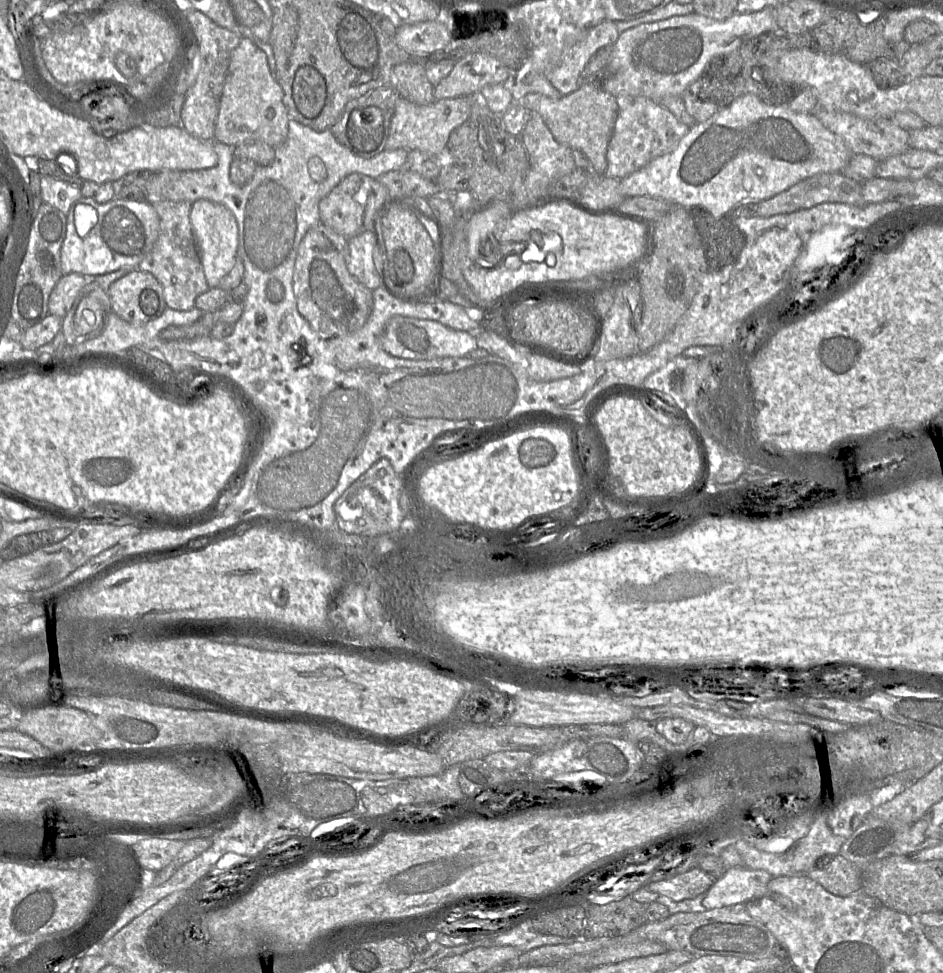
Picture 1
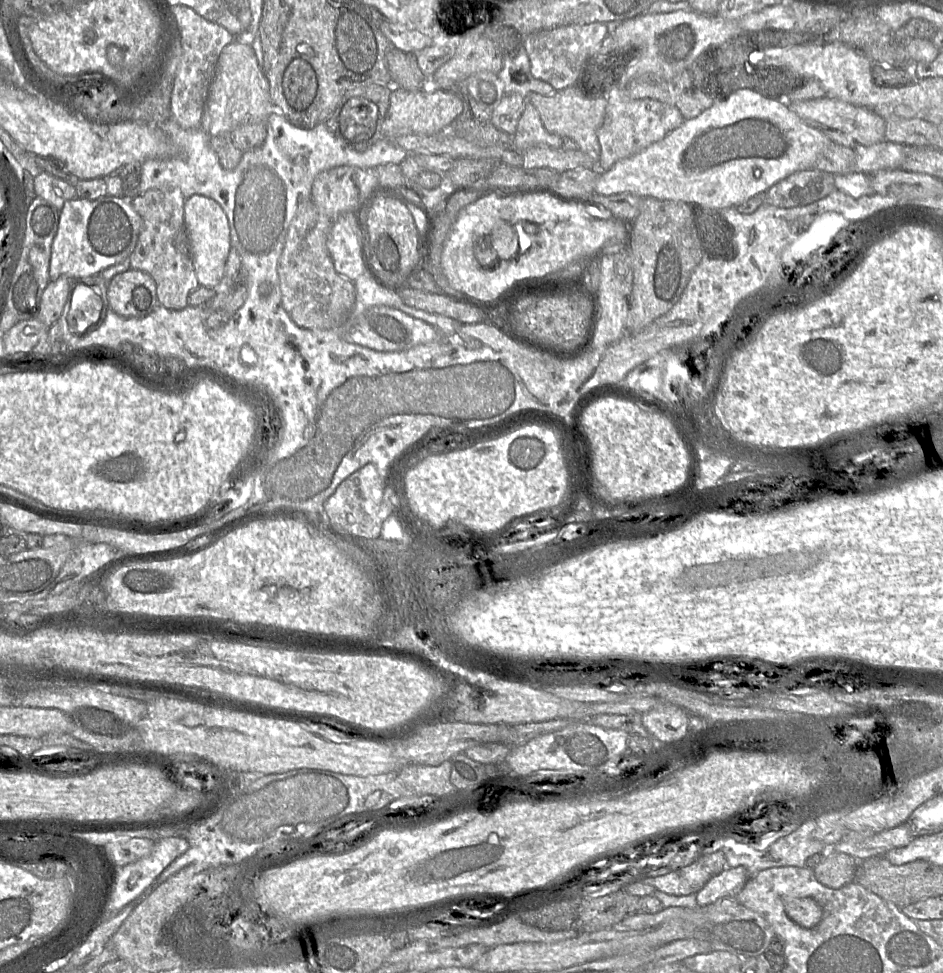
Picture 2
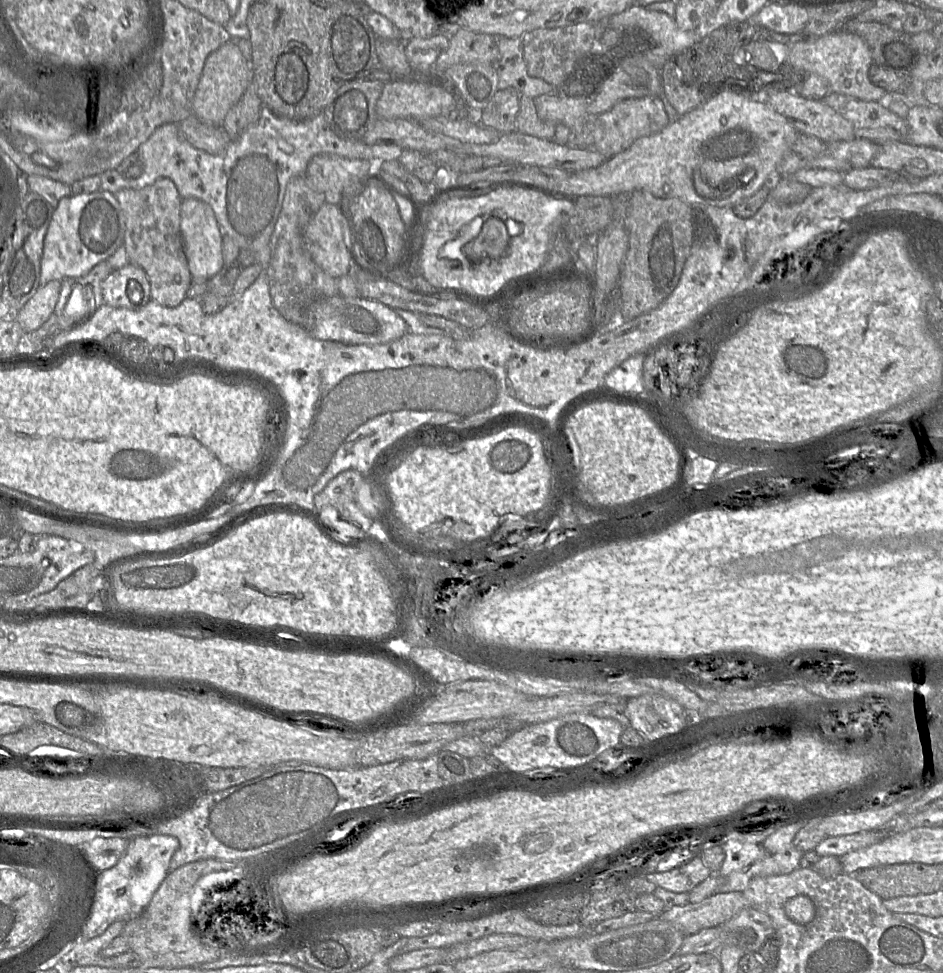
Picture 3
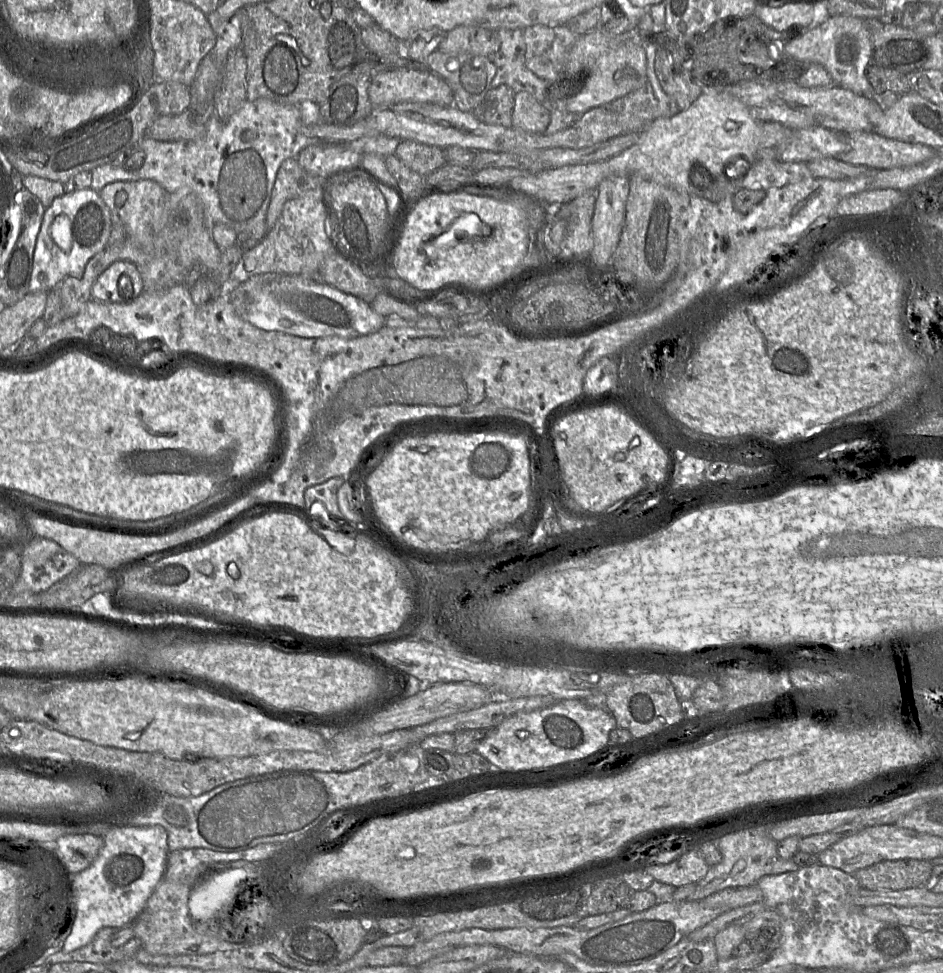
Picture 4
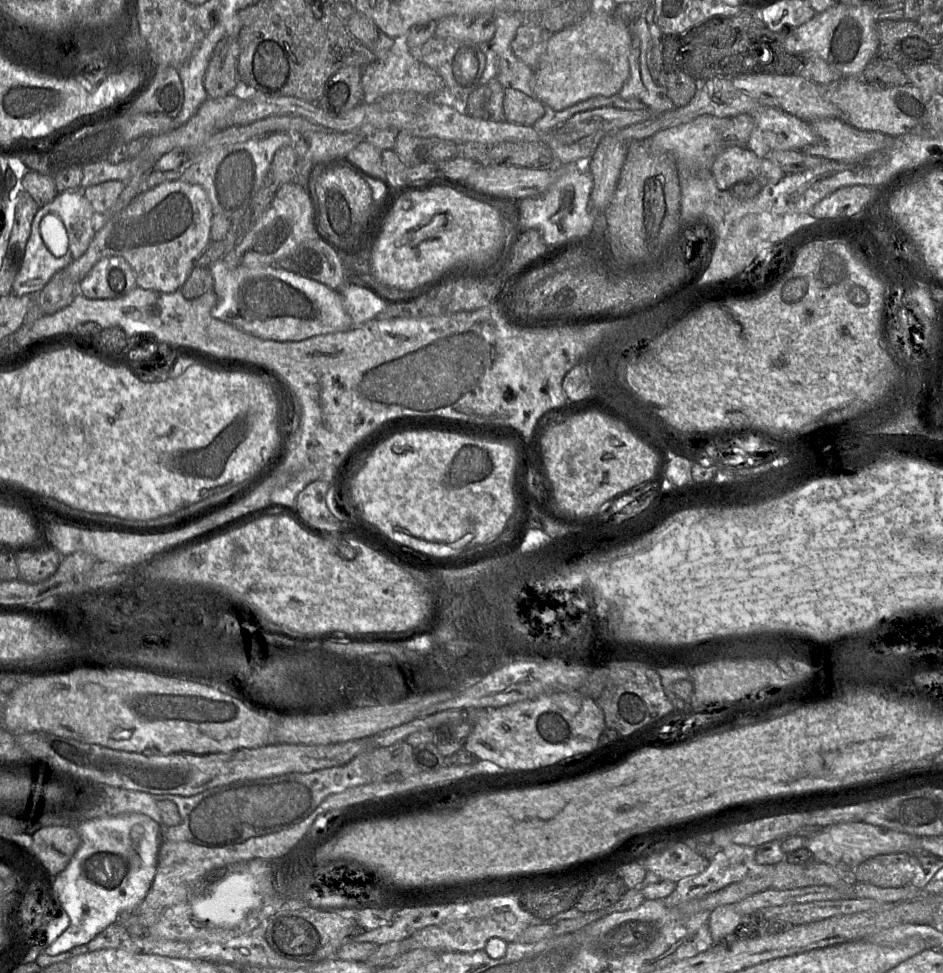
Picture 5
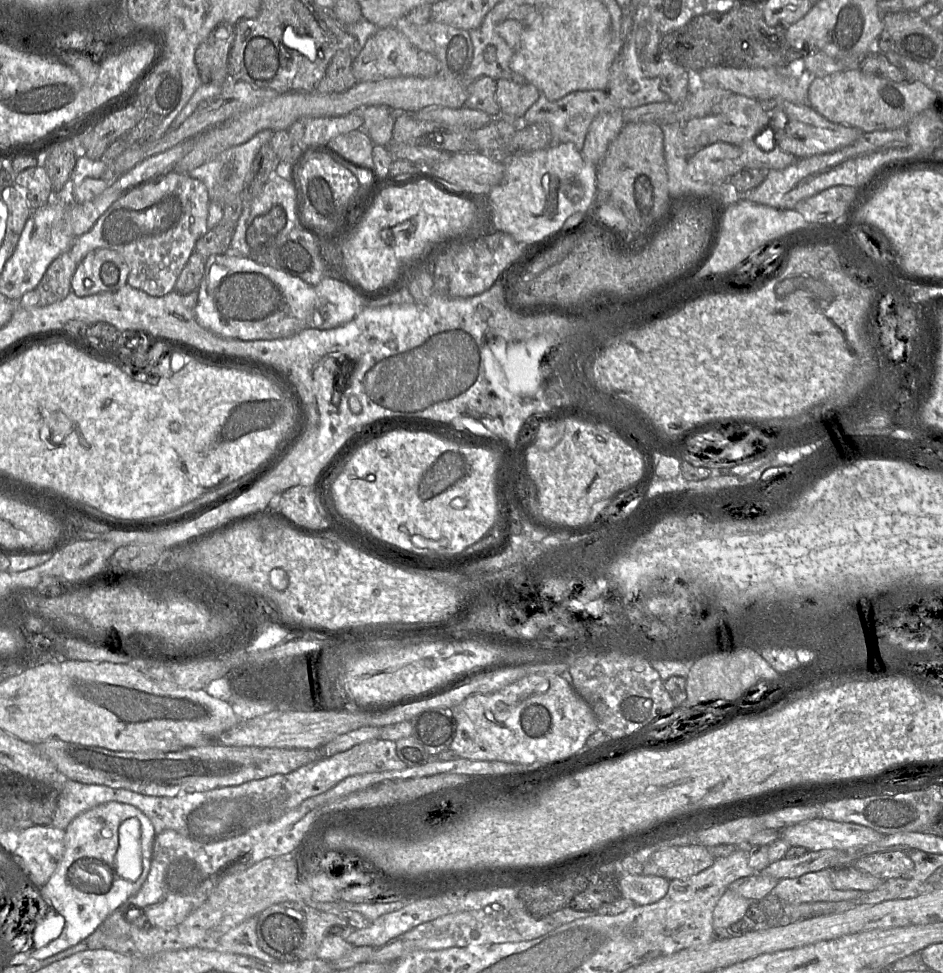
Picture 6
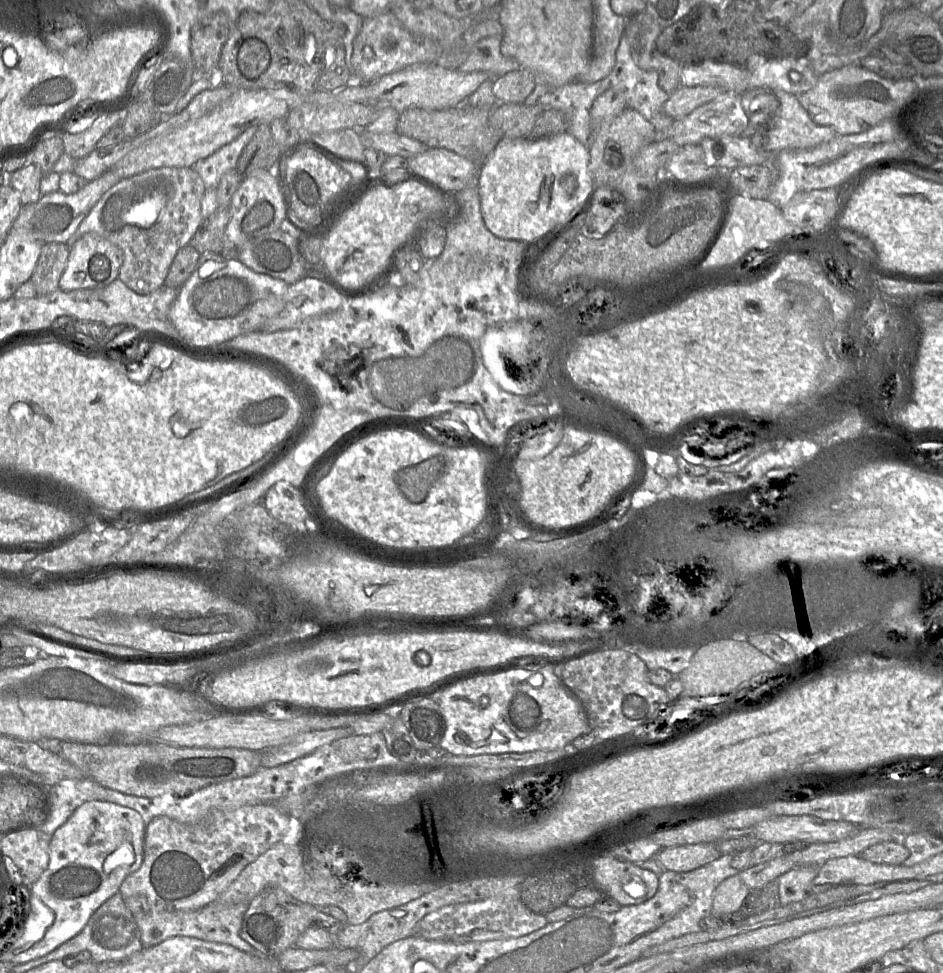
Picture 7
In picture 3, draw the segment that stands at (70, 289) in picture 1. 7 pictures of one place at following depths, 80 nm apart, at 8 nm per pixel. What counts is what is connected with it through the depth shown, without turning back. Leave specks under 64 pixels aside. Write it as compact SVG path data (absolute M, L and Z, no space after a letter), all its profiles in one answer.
M50 281L46 285L40 285L36 293L18 311L16 320L25 333L33 332L48 320L57 304L60 289L61 281Z

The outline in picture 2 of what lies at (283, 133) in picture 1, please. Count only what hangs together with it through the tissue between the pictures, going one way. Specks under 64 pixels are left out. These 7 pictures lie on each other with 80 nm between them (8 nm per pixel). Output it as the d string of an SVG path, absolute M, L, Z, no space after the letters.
M235 38L223 48L219 56L206 98L200 128L209 136L228 135L241 124L266 121L273 111L276 110L271 102L269 82L253 48Z

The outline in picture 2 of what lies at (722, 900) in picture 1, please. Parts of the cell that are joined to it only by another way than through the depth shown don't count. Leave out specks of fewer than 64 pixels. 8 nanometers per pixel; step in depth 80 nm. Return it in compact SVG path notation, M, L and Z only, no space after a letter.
M743 866L727 867L722 873L711 875L709 881L696 892L698 906L705 907L720 898L736 896L749 879L750 874Z

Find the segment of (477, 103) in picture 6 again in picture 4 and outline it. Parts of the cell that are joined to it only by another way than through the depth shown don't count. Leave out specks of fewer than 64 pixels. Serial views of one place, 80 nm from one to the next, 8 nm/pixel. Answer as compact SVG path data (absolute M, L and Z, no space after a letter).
M506 84L491 88L485 97L472 109L471 113L486 124L505 127L513 126L514 96L515 91Z

